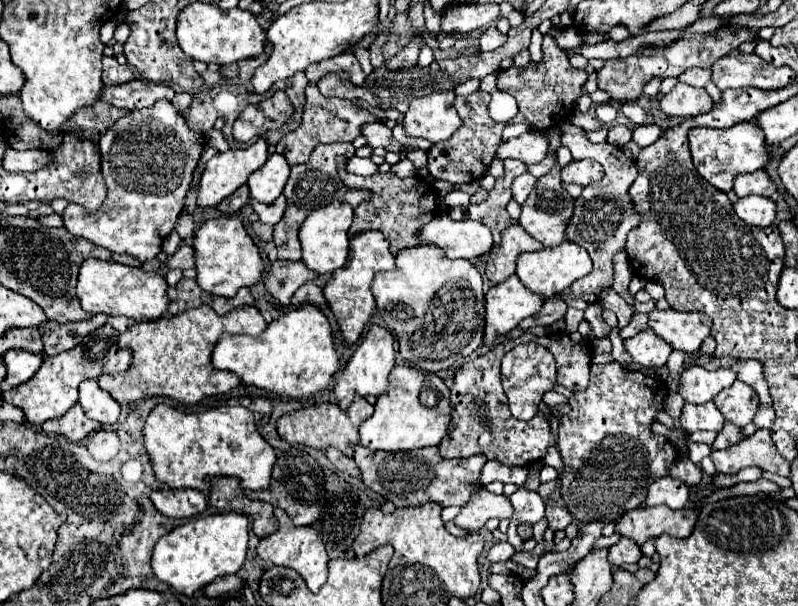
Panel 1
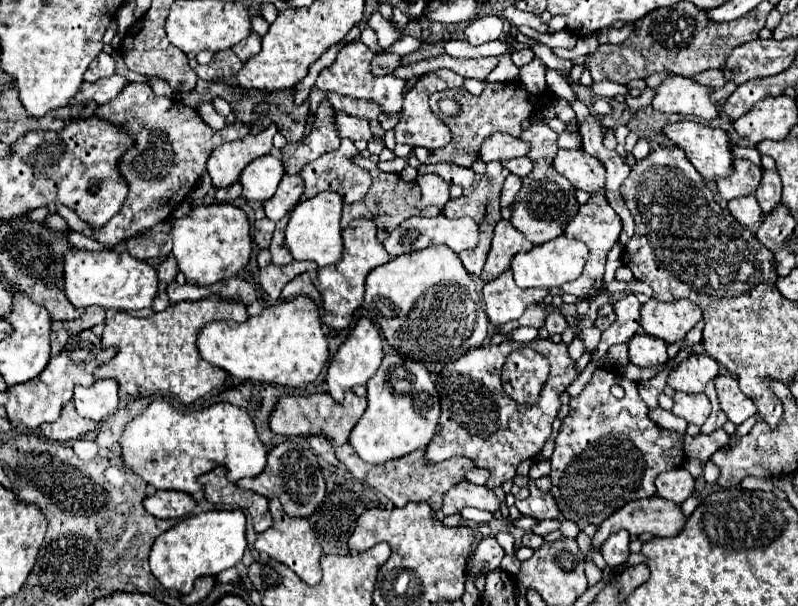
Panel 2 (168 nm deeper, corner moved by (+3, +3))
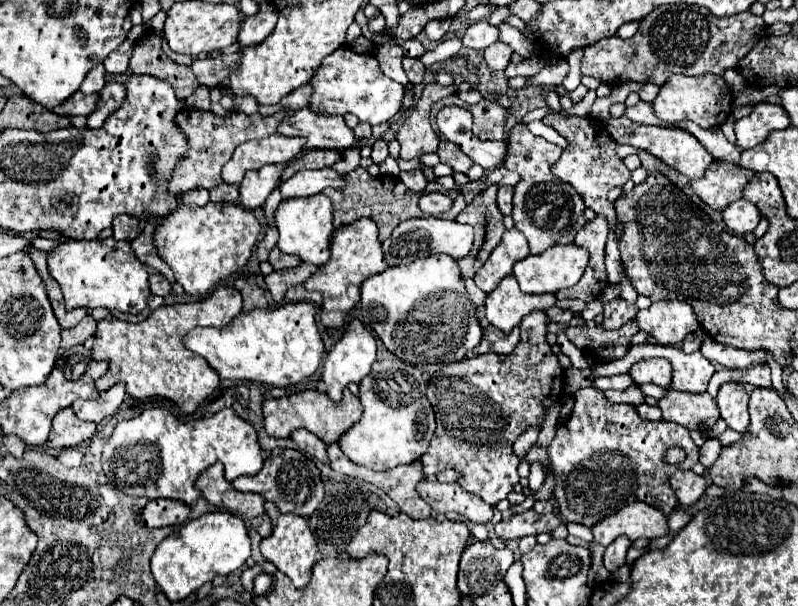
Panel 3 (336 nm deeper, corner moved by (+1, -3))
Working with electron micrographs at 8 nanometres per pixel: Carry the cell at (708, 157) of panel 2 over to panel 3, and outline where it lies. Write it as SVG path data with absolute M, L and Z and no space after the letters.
M621 116L621 118L607 118L605 120L605 128L607 132L613 136L613 140L617 144L631 144L635 148L641 148L641 150L647 150L651 152L653 156L661 158L665 164L673 166L675 170L679 170L681 174L689 176L691 180L695 178L701 178L705 174L705 168L715 160L707 150L705 146L701 146L701 142L689 134L687 130L681 130L681 128L663 128L663 126L647 126L647 124L637 124L637 122L631 122L629 118Z

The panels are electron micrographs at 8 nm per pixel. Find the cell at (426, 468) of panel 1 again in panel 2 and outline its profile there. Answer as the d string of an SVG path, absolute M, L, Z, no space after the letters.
M343 444L339 448L335 448L335 454L339 458L339 462L359 480L367 482L369 486L373 486L375 490L383 492L395 506L405 506L407 502L427 502L433 510L441 508L441 500L443 494L447 492L447 488L455 486L459 480L465 478L465 474L469 470L475 468L475 464L469 458L449 458L441 464L425 464L425 452L417 450L415 454L407 454L407 458L399 458L399 462L387 462L387 466L371 466L367 462L363 462L355 450L351 450L349 444Z

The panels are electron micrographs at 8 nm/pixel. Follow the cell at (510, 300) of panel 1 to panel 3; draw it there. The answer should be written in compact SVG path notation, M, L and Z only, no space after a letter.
M509 274L501 280L497 290L487 294L485 316L491 326L509 332L527 314L547 310L551 306L555 306L555 294L525 294L519 290L515 276Z

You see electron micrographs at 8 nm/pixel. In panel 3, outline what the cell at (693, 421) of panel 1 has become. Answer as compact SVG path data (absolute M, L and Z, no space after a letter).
M673 388L667 390L665 398L659 402L663 418L681 424L689 430L709 430L719 420L719 408L715 400L705 394L687 394Z

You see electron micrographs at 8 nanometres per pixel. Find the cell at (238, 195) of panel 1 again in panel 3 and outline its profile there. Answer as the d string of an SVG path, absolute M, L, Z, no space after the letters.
M219 184L217 188L211 190L211 200L213 202L239 202L239 190L235 184Z

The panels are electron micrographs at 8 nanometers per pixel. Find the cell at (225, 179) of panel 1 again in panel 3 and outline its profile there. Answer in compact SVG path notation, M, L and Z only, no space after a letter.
M273 134L261 140L251 140L235 148L231 160L223 166L221 178L225 184L239 184L247 170L259 170L265 164L283 164L293 160L305 146L305 140Z

